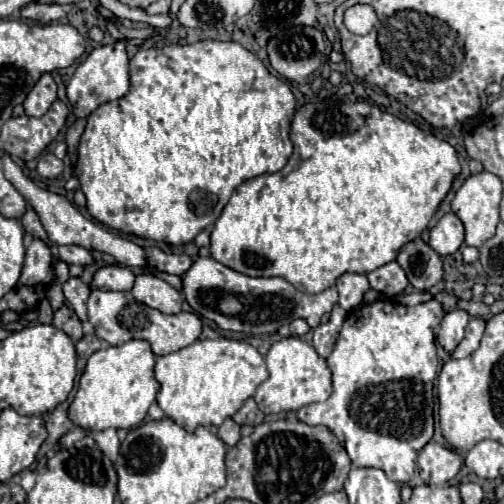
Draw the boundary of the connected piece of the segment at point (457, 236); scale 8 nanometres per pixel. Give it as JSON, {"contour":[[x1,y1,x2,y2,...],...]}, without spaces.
{"contour":[[454,212,444,214,438,224,430,230,430,246,440,254,454,254,464,242,464,226]]}

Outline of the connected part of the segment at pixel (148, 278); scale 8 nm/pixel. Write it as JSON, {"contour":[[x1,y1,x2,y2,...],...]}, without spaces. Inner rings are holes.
{"contour":[[138,274,130,294,138,302,164,314,178,314,182,310,182,294,154,274]]}

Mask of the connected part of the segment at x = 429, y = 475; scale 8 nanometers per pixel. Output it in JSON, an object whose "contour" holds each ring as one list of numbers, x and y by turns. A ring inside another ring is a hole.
{"contour":[[430,440,420,450,420,456,418,456,420,478,426,484,434,484,434,486,444,486,446,482,450,482,458,474,460,466,462,466,460,456,454,450,434,440]]}

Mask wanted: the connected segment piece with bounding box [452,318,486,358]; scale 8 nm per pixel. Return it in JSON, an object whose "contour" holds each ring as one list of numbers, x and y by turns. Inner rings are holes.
{"contour":[[472,318,466,326,466,334,462,338,462,342,454,348,452,358,468,358,480,344,482,334,484,334,484,320,482,318]]}

